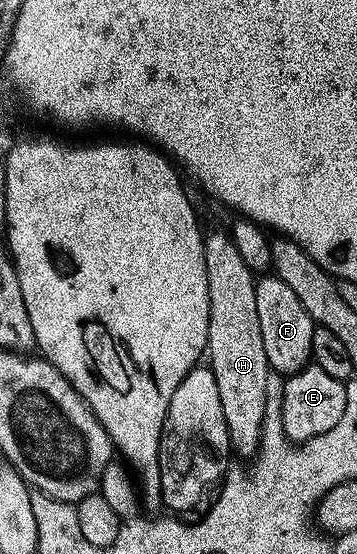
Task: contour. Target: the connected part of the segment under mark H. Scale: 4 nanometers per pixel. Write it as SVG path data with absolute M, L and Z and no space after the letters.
M209 231L205 235L204 261L210 294L206 356L212 359L210 371L216 375L232 447L247 458L252 458L260 447L260 432L264 429L266 402L270 395L270 369L266 346L262 346L262 326L258 326L257 277L246 266L246 262L242 262L242 254L238 254L238 246L234 246L227 231Z

